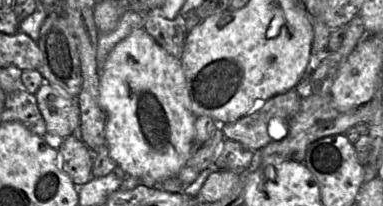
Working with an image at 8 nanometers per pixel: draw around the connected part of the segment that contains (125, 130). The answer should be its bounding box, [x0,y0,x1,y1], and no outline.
[98,28,196,187]

